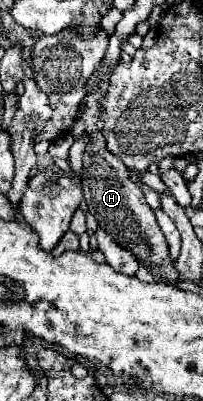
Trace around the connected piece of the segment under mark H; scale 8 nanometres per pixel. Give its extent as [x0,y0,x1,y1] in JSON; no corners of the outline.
[79,59,179,281]

